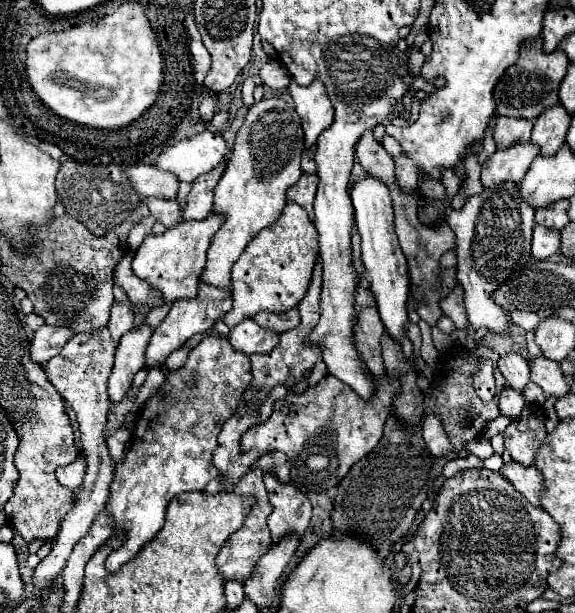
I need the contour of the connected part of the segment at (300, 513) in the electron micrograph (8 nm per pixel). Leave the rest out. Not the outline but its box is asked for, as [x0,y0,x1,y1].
[263,473,311,543]

